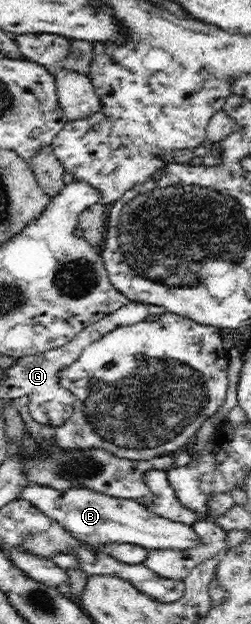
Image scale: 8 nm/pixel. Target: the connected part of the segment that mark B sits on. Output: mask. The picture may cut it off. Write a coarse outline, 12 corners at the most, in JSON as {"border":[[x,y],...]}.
{"border":[[29,484],[30,502],[90,546],[189,550],[192,526],[134,499]]}

